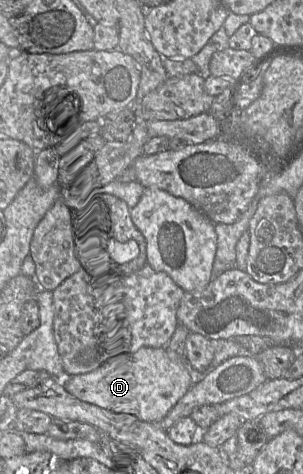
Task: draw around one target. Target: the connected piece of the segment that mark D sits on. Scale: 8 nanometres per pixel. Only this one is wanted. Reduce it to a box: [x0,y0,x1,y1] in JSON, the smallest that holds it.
[62,348,196,422]

